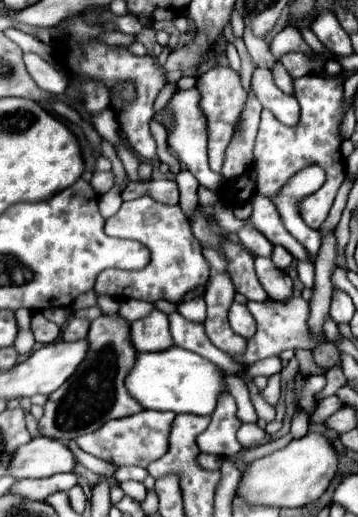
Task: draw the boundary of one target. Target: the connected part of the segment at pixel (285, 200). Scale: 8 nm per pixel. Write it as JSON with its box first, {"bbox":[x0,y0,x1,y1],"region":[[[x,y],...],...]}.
{"bbox":[271,164,325,256],"region":[[[309,164],[303,170],[299,170],[291,180],[287,180],[287,184],[275,196],[271,196],[271,202],[277,206],[285,230],[307,248],[309,256],[317,254],[321,236],[317,230],[311,230],[307,224],[303,224],[299,200],[305,200],[307,196],[315,194],[323,184],[325,184],[323,168],[317,164]]]}

